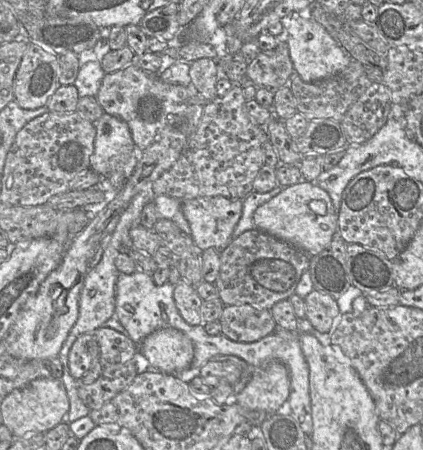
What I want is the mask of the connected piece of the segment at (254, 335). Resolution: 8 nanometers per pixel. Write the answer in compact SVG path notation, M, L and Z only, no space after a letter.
M251 304L226 305L219 321L221 334L243 343L261 340L277 328L270 310Z

